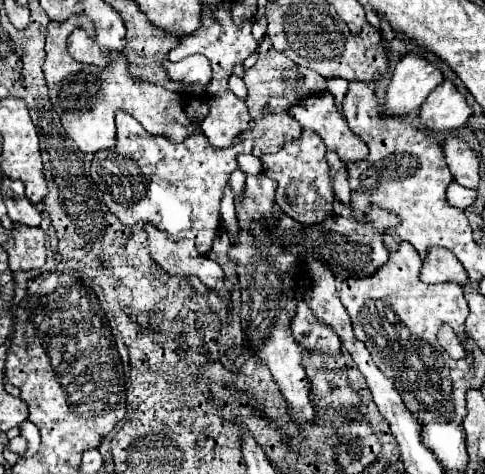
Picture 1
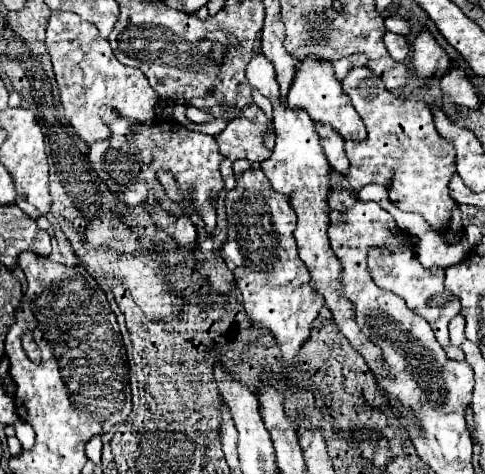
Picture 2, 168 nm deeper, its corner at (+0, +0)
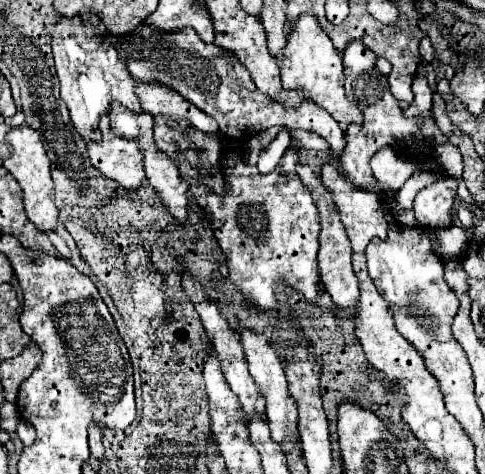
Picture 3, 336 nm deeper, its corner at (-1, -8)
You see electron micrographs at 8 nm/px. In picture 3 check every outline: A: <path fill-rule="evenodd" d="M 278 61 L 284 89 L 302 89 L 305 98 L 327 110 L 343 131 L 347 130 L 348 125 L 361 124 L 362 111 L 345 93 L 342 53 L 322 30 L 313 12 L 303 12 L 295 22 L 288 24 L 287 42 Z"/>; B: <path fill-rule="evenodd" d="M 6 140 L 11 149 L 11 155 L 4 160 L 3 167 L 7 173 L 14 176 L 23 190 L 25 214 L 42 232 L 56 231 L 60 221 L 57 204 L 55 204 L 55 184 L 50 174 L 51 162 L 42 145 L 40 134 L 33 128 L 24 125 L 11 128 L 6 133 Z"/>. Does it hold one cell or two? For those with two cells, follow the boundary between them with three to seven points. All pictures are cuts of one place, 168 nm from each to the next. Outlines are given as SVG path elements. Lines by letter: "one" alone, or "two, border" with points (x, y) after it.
A: one
B: one

